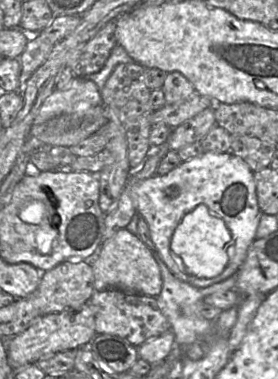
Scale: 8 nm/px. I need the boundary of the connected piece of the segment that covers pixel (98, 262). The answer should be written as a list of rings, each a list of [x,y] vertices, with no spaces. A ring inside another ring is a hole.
[[[126,228],[105,240],[92,259],[95,291],[115,288],[125,292],[158,297],[162,290],[162,276],[158,262],[138,235]]]

